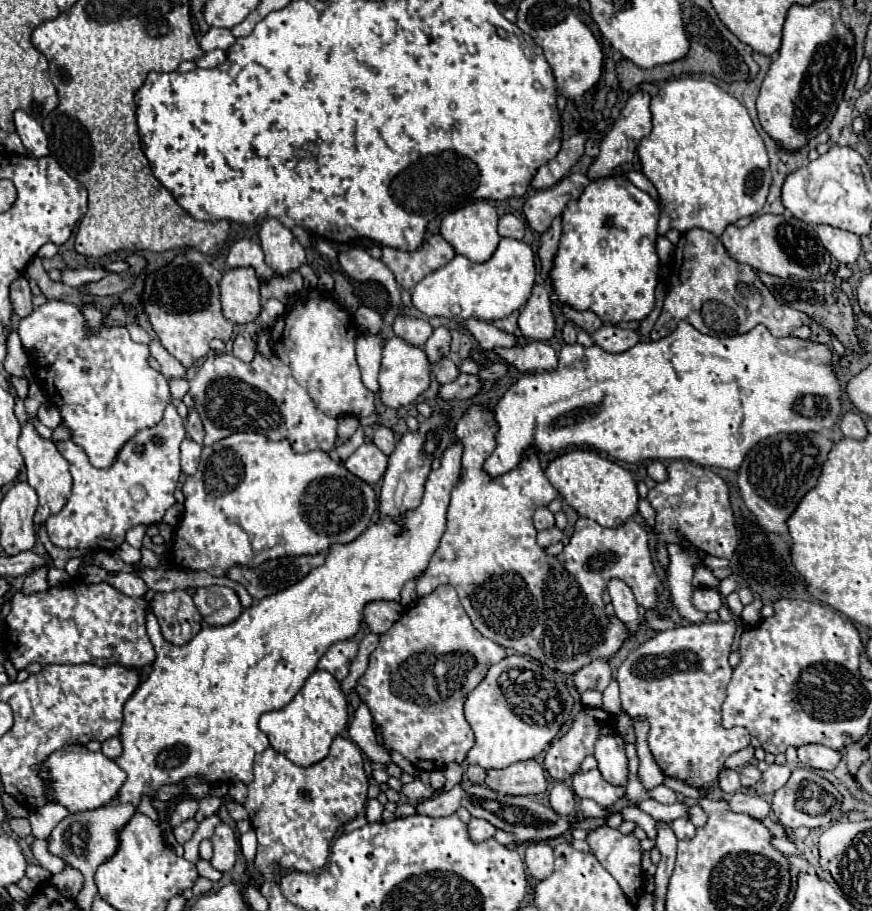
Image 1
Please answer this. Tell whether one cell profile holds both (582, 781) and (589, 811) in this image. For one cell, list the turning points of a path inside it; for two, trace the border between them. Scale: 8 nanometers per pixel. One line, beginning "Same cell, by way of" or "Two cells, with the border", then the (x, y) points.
Two cells, with the border (581, 800), (583, 798), (593, 799), (594, 801), (596, 801), (596, 803), (598, 803), (598, 805), (601, 805), (603, 808), (606, 809)

